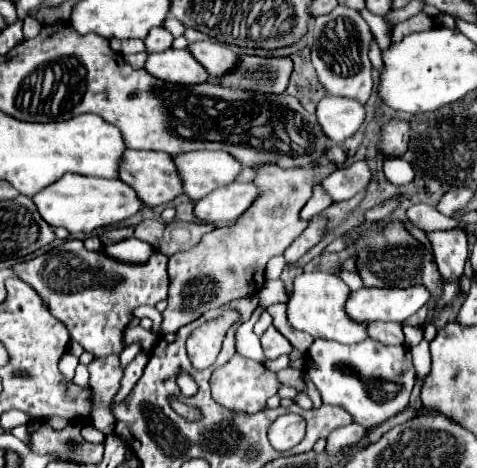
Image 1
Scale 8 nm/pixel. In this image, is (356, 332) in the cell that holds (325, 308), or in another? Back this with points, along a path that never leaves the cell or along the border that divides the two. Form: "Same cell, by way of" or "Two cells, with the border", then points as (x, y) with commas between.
Same cell, by way of (336, 324)

